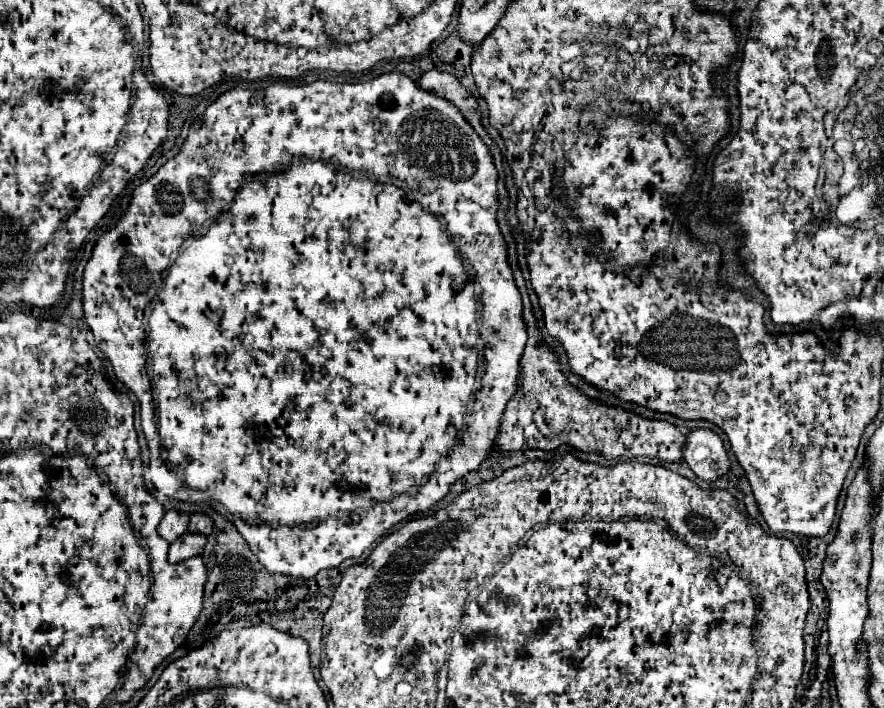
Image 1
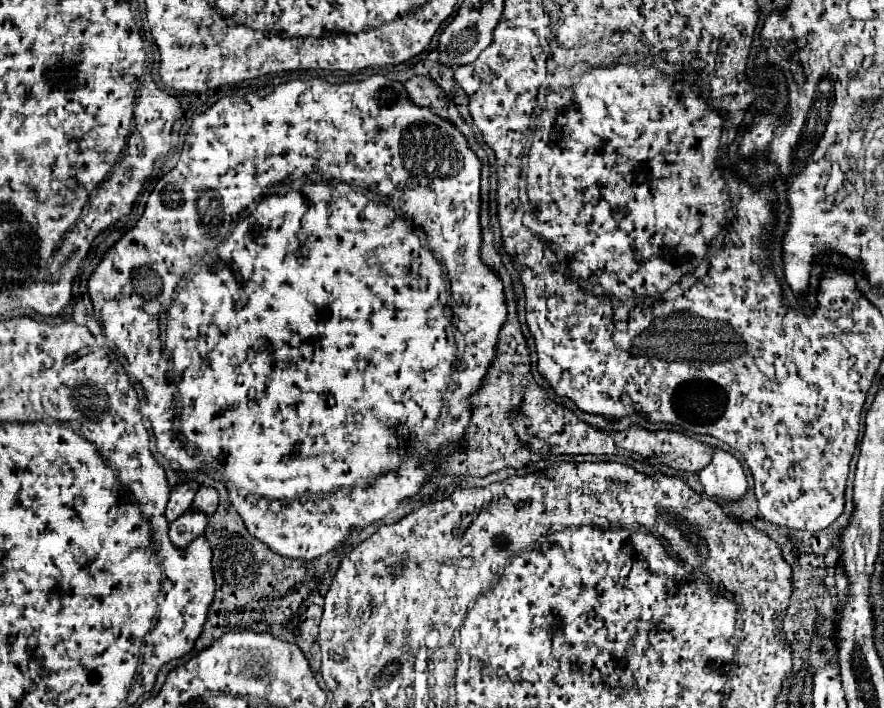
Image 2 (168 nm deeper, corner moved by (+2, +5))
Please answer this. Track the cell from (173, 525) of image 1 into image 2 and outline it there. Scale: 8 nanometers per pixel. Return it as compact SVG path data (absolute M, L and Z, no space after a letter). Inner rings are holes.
M186 482L186 484L180 484L172 490L168 506L166 506L166 520L168 522L174 522L192 506L196 490L198 490L196 482Z

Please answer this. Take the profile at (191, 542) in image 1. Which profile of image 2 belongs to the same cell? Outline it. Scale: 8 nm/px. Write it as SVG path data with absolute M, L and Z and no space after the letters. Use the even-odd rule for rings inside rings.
M192 512L182 514L182 518L178 518L170 524L172 544L178 548L186 548L192 540L196 540L200 534L204 534L206 522L208 522L208 518L202 514L192 514Z

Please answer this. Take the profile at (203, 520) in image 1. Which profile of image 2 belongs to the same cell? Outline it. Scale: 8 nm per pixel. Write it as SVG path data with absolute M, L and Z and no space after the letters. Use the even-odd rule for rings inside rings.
M200 488L194 502L192 502L192 512L202 512L206 516L212 516L218 508L218 494L214 488Z

